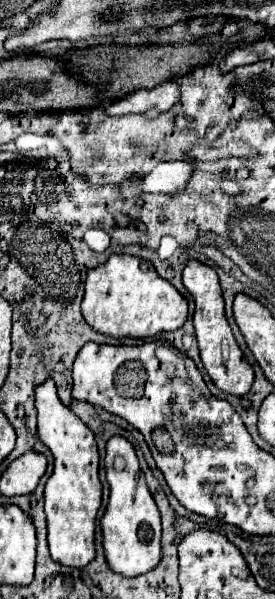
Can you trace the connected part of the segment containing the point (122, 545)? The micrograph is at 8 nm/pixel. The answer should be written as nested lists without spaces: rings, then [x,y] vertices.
[[[112,436],[106,444],[106,458],[104,458],[104,466],[106,466],[106,480],[110,484],[110,500],[106,506],[106,512],[102,516],[102,546],[104,546],[104,556],[108,566],[128,578],[140,576],[148,570],[152,570],[158,560],[160,560],[160,514],[158,508],[154,504],[154,498],[150,494],[150,490],[146,488],[146,480],[144,474],[140,474],[138,468],[138,458],[134,452],[134,446],[124,438],[124,436]]]

